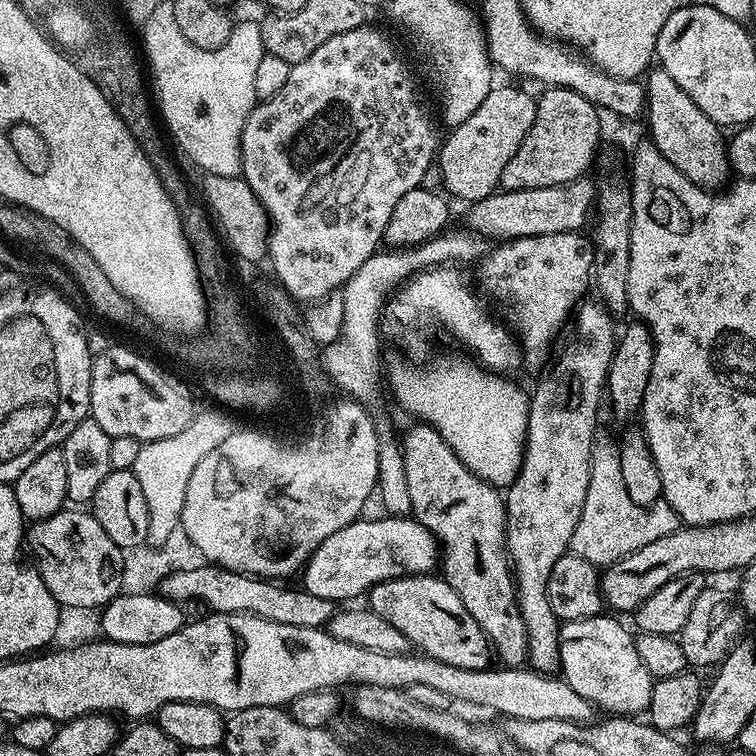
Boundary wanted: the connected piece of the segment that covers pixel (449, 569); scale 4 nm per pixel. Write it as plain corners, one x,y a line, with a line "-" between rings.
418,422
409,427
402,436
402,451
412,503
411,515
422,526
426,526
426,530
432,532
437,545
442,549
442,579
452,587
454,594
458,594
458,598
462,598
462,602
466,602
466,610
470,610
474,622
478,622
478,626
482,626
482,630
488,635
495,659
504,666
523,665
528,659
528,631
516,594
514,569
508,555
508,509
501,489
482,477
475,476
431,424

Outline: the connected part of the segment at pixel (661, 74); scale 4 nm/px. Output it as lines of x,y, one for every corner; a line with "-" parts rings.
663,70
647,73
646,91
646,121
648,120
648,132
652,135
649,136
650,143
699,188
723,189
729,183
728,176
731,177
733,171
732,165
728,162
726,136
720,133
723,132
721,125
706,118
706,114
702,114
702,110
694,106
690,94
686,94
686,90
682,90
678,82
674,82
674,78
670,78
670,74

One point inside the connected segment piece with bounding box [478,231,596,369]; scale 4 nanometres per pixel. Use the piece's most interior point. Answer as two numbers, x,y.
544,277

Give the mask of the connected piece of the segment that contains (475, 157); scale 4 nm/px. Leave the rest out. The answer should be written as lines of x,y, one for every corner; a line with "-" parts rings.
493,87
492,92
486,94
482,106
478,106
466,122
451,129
445,140
443,137
438,148
438,168
440,164
443,191
449,197
475,202
491,196
500,188
502,170
506,170
510,158
518,154
518,146
522,146
526,134
530,134
530,126
534,126
536,101
535,95
531,96
520,88

